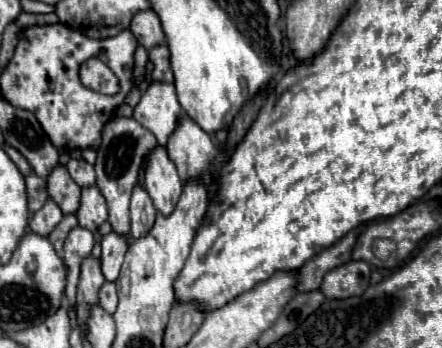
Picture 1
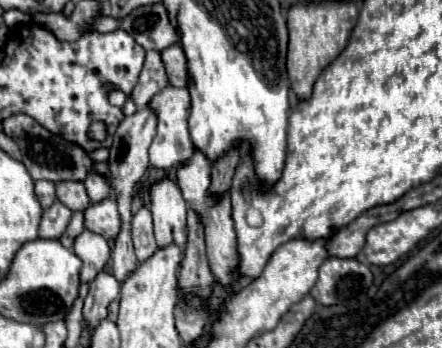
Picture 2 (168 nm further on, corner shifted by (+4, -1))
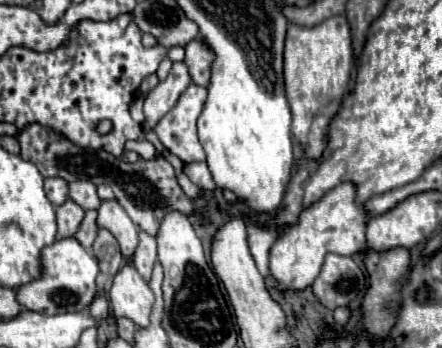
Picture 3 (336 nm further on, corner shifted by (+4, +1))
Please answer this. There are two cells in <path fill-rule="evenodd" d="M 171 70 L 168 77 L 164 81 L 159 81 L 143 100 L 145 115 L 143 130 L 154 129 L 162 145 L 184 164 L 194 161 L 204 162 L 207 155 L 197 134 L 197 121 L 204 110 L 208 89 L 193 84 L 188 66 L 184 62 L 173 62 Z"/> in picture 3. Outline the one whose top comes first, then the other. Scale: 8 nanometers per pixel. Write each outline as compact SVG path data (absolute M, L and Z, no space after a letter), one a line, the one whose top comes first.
M173 62L171 70L168 77L159 81L143 100L144 131L152 130L156 123L176 106L186 88L193 84L188 66L184 62Z
M189 85L176 106L153 127L162 145L184 164L207 159L197 134L197 121L207 96L207 87Z

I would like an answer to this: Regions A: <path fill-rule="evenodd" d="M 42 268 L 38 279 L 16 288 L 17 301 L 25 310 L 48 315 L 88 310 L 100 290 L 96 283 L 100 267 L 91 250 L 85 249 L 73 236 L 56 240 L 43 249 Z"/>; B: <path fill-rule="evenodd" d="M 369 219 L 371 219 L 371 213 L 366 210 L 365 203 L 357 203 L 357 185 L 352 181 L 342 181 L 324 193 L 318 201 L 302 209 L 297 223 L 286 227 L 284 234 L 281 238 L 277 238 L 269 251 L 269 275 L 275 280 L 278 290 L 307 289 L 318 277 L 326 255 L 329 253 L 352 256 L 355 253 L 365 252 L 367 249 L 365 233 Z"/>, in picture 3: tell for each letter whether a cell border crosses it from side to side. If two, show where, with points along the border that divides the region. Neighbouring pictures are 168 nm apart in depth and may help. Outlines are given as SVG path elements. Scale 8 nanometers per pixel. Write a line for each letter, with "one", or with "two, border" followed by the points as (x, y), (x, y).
A: one
B: one

